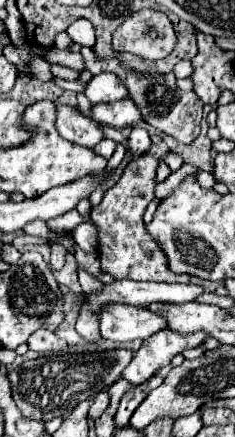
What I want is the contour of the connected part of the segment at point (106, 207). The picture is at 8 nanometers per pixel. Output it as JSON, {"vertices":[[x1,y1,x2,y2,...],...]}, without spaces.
{"vertices":[[143,155,141,159,129,163,121,179,105,191,103,201,91,209,91,221,101,231,99,261,101,267,115,279,133,279,133,281,167,281,167,283,190,283,191,276,175,274,169,271,167,259,157,243,147,235,143,213,147,205,155,199,155,177,157,177,159,159,155,155]]}

